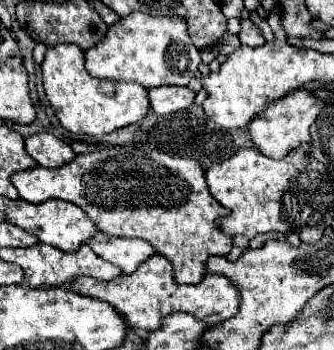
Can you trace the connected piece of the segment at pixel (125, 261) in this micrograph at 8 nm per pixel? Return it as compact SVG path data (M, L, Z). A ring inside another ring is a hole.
M99 233L95 241L89 245L99 257L105 261L117 265L123 269L123 273L133 273L143 261L147 261L157 251L147 245L143 239L129 239L129 237L111 237L105 233Z

